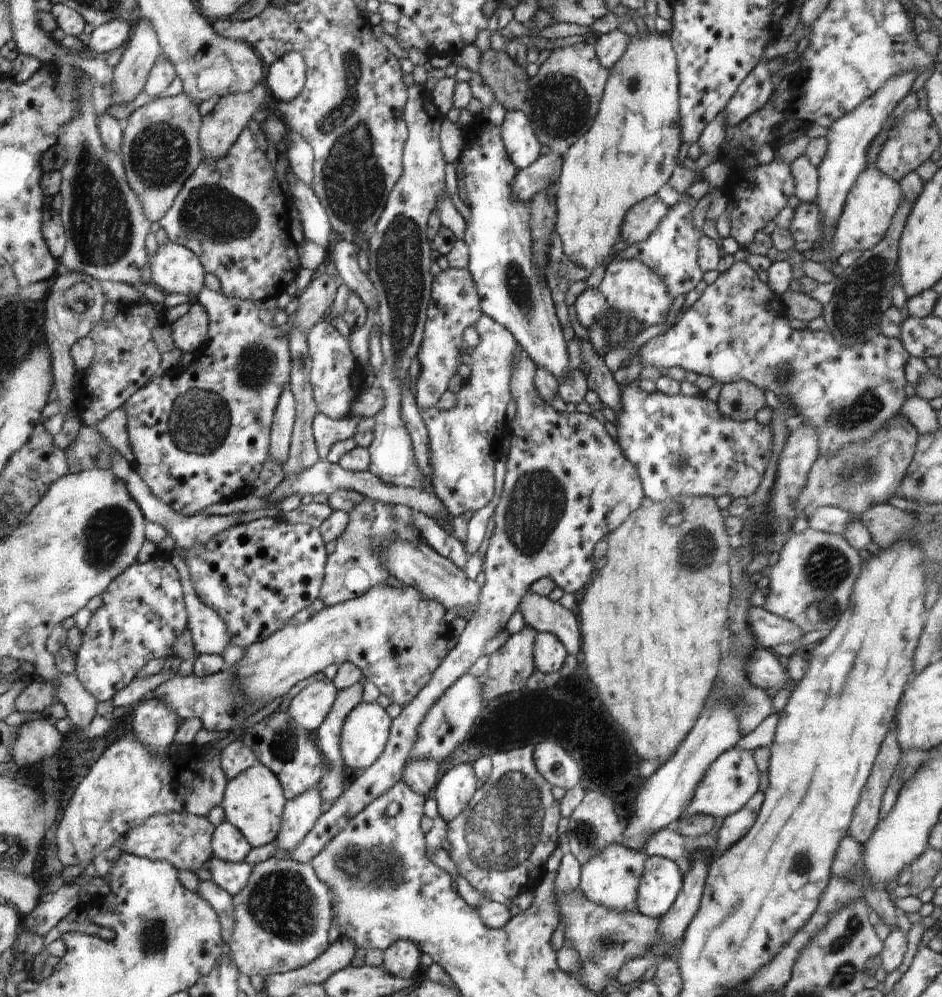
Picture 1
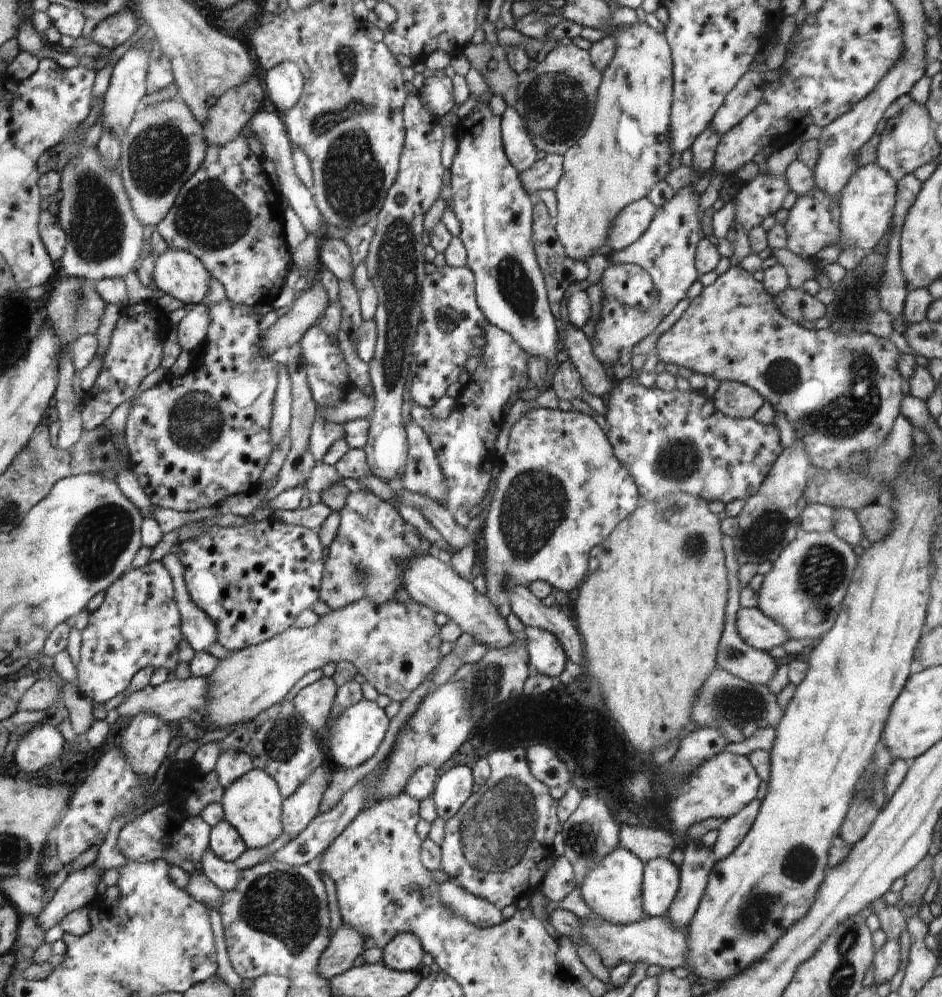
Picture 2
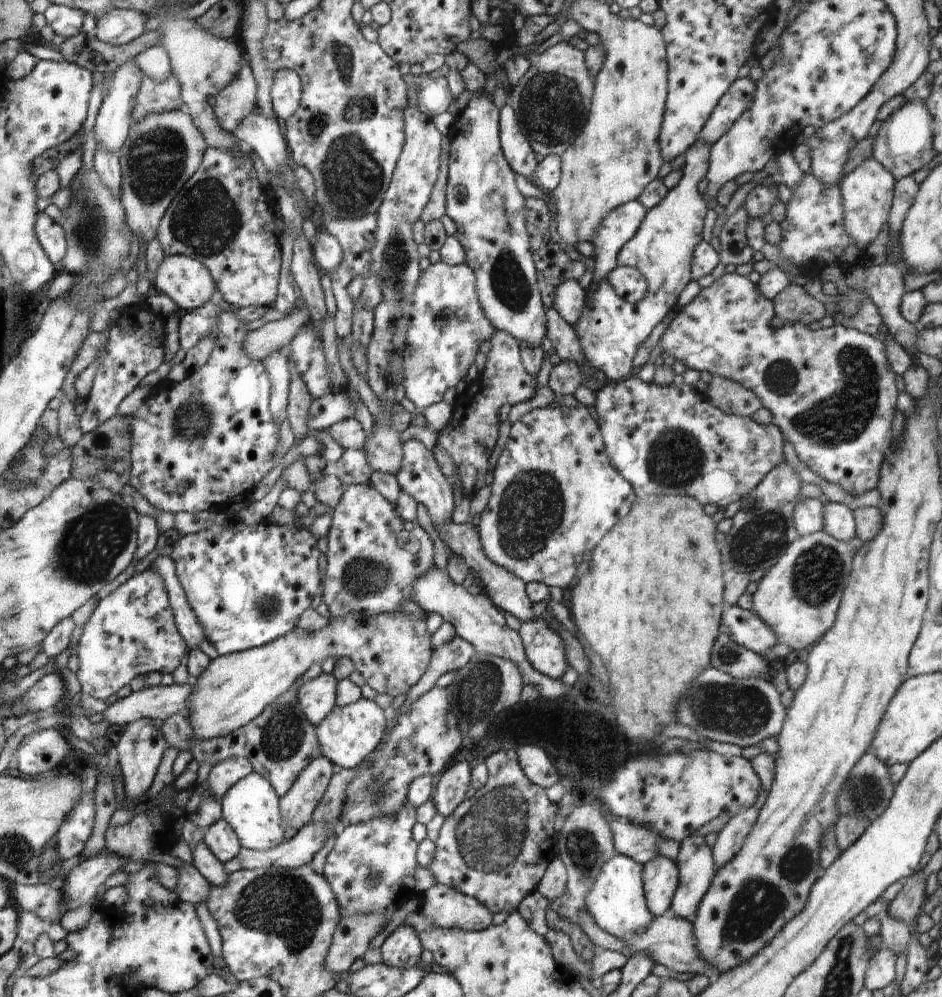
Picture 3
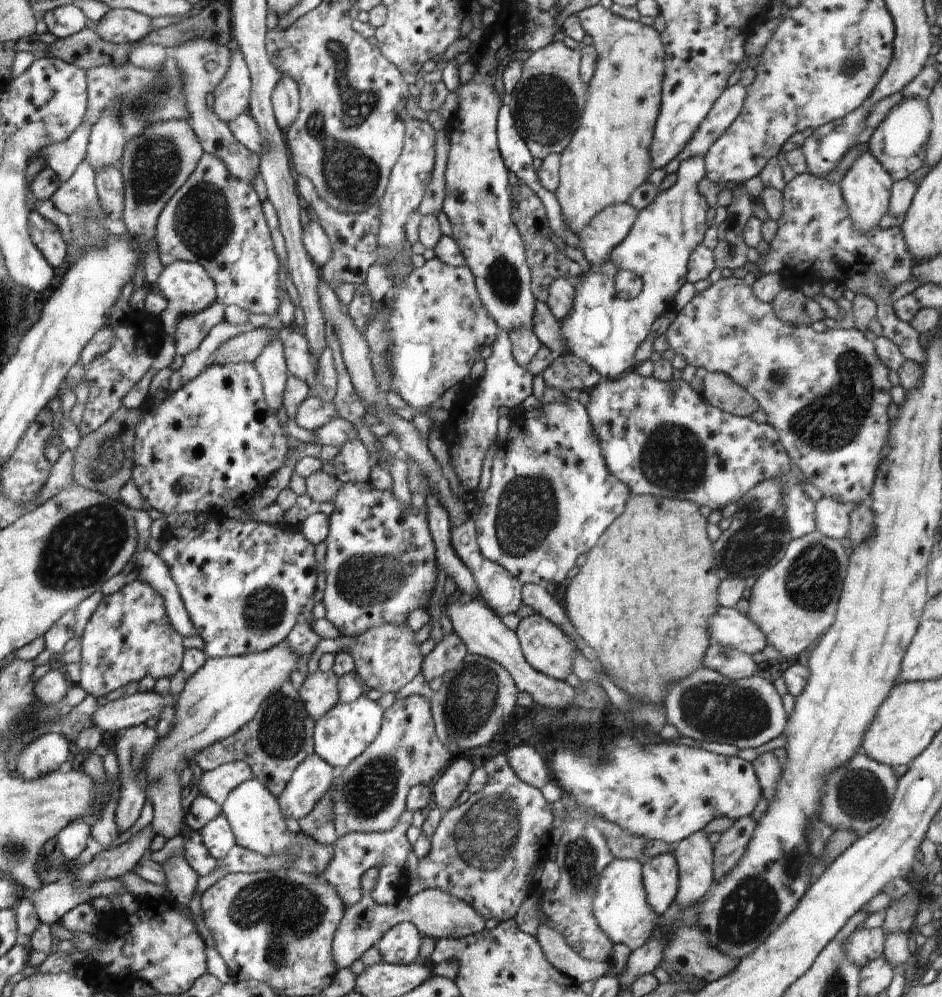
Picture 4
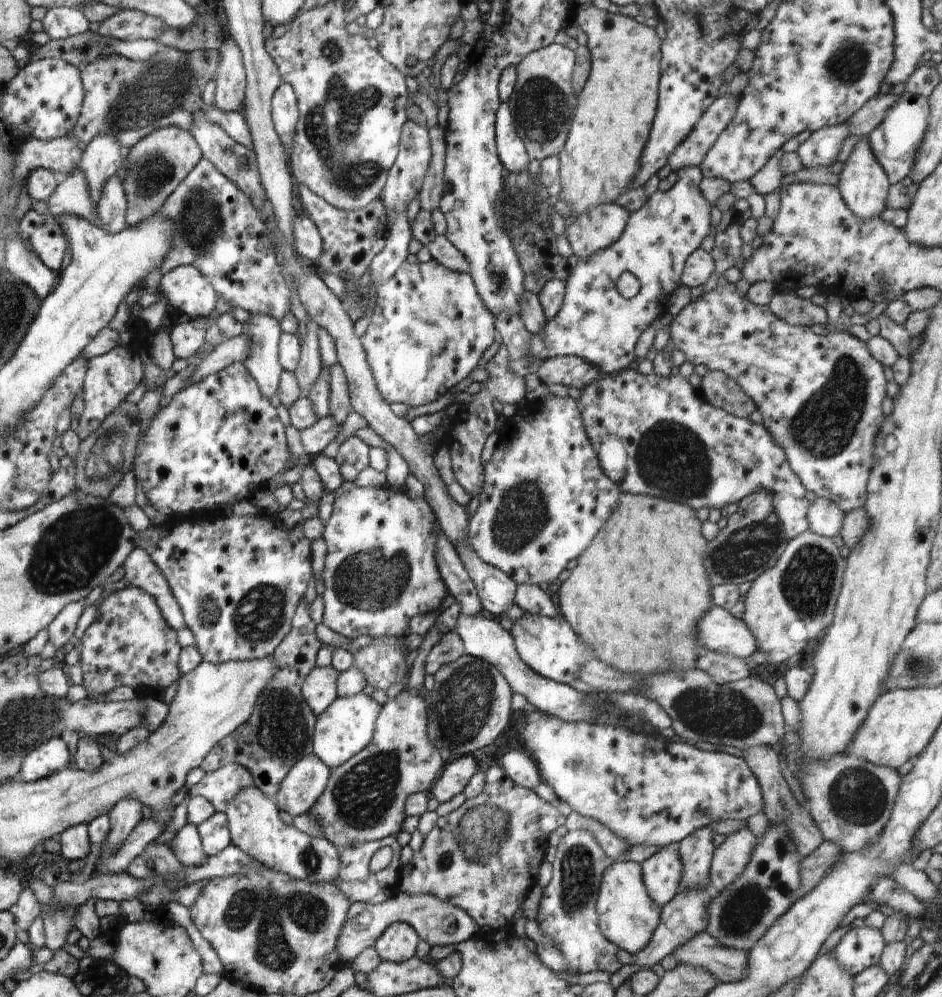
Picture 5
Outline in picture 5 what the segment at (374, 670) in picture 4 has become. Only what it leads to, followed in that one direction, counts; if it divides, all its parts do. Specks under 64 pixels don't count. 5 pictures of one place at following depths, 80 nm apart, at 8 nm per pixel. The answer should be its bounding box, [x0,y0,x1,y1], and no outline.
[353,637,406,690]

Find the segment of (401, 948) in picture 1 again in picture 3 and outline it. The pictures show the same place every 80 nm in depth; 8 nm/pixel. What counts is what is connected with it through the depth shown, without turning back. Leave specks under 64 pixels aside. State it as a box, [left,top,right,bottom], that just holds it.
[380,925,422,969]

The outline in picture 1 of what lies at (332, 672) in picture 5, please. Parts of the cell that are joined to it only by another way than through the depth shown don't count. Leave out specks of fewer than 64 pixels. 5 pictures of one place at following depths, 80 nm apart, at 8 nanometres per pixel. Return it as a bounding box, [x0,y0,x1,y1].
[287,678,338,731]

